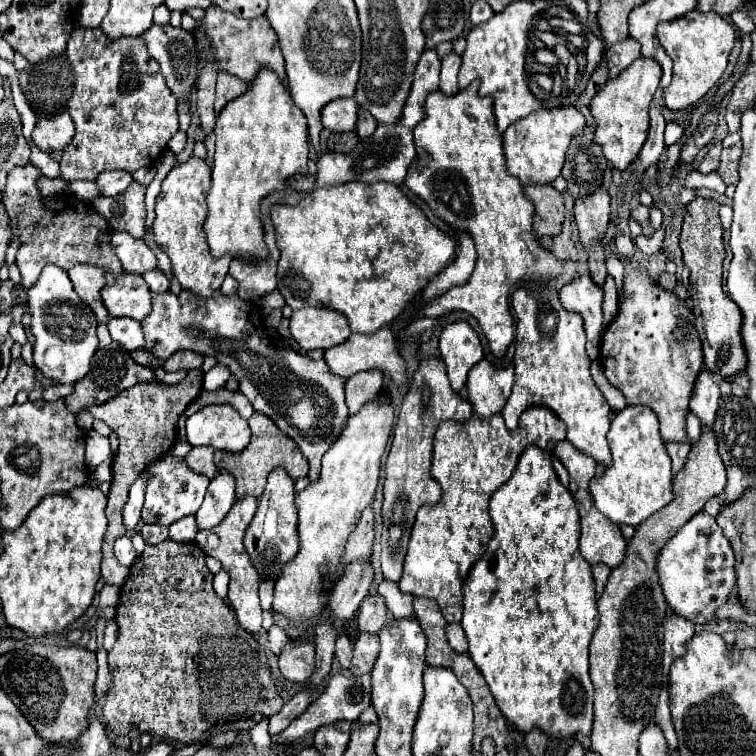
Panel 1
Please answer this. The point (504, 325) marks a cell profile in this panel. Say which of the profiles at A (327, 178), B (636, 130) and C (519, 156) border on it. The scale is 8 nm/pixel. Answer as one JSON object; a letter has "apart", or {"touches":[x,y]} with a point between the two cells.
{"A":{"touches":[413,134]},"B":"apart","C":{"touches":[505,163]}}

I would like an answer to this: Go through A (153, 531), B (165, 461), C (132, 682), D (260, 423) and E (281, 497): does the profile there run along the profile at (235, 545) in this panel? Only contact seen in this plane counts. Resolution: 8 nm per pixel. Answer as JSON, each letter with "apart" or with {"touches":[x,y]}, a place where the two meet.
{"A":"apart","B":"apart","C":{"touches":[238,620]},"D":{"touches":[248,495]},"E":{"touches":[244,544]}}

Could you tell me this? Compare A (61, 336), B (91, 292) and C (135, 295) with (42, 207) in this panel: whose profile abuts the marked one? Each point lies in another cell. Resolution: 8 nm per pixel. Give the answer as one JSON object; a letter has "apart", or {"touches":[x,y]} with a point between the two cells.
{"A":{"touches":[43,269]},"B":{"touches":[86,264]},"C":{"touches":[112,273]}}

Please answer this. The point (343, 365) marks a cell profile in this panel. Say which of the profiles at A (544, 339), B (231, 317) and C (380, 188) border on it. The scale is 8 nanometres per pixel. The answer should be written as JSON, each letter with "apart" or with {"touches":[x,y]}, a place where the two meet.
{"A":"apart","B":{"touches":[332,372]},"C":{"touches":[369,333]}}

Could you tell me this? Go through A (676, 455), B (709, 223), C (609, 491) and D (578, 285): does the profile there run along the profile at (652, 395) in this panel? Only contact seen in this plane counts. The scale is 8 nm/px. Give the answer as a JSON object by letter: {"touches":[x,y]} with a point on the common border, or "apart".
{"A":{"touches":[678,442]},"B":{"touches":[699,338]},"C":{"touches":[656,417]},"D":{"touches":[600,343]}}

